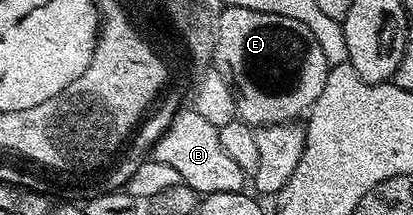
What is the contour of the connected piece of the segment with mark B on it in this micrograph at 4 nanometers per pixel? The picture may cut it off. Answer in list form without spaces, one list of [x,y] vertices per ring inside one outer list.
[[[193,108],[175,111],[173,120],[165,128],[163,135],[155,141],[153,158],[161,164],[171,165],[177,171],[180,182],[184,182],[201,196],[221,192],[238,194],[244,189],[244,172],[226,154],[225,147],[221,145],[219,127],[206,122]]]

